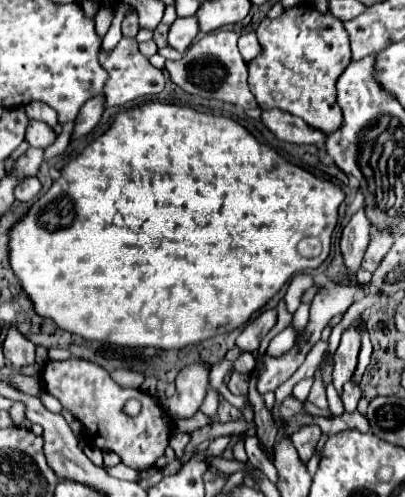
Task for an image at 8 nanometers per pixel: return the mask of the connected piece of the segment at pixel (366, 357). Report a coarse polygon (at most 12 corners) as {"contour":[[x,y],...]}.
{"contour":[[361,321],[361,349],[352,378],[358,385],[370,363],[372,344]]}

